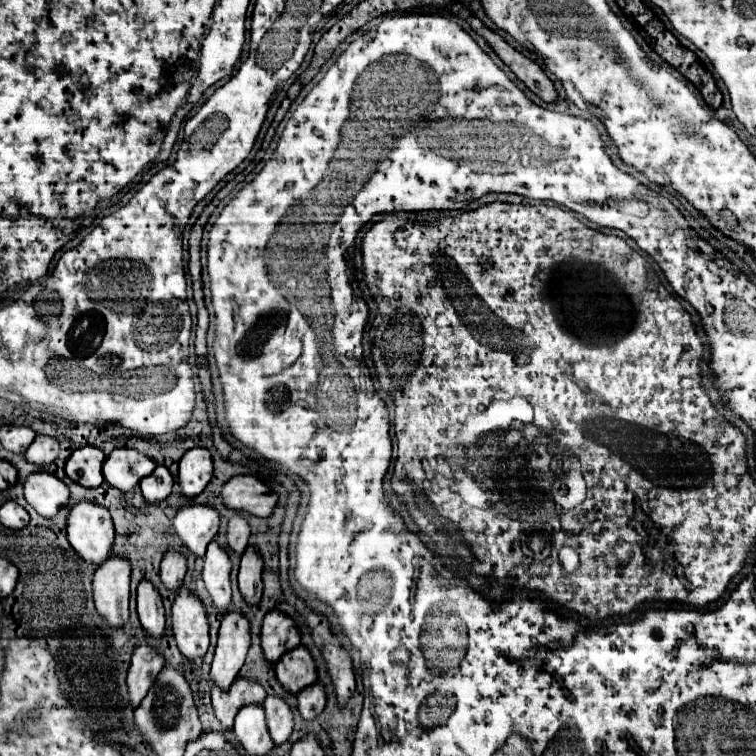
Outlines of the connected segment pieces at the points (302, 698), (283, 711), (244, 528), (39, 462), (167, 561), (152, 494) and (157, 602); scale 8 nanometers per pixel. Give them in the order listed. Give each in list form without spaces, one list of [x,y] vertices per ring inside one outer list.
[[[314,683],[306,689],[302,689],[302,693],[298,693],[298,713],[306,719],[312,721],[314,717],[318,717],[322,713],[326,705],[326,695],[320,683]]]
[[[268,695],[265,699],[264,711],[266,711],[266,725],[270,731],[270,737],[274,745],[282,745],[288,741],[294,729],[290,707],[280,697],[274,697],[274,695]]]
[[[234,515],[228,521],[228,531],[226,531],[228,547],[236,555],[242,555],[246,551],[246,547],[248,547],[248,537],[250,537],[250,527],[248,527],[246,519],[242,515]]]
[[[38,435],[24,455],[26,455],[28,463],[32,463],[36,467],[48,467],[56,461],[58,453],[60,453],[60,447],[58,447],[58,441],[54,437]]]
[[[168,551],[166,557],[162,559],[162,567],[160,567],[160,579],[166,585],[166,589],[178,591],[184,575],[186,575],[186,559],[180,553]]]
[[[158,465],[150,477],[142,479],[140,491],[146,501],[162,503],[172,493],[172,485],[174,485],[174,479],[172,479],[170,471],[166,467]]]
[[[148,581],[138,585],[138,617],[152,639],[164,637],[164,605],[158,591]]]

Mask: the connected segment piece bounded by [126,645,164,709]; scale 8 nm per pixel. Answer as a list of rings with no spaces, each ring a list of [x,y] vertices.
[[[138,645],[134,649],[132,665],[128,669],[128,679],[126,679],[128,697],[134,709],[142,703],[142,699],[150,691],[150,685],[154,683],[156,673],[162,671],[162,667],[164,659],[158,653],[154,653],[148,645]]]

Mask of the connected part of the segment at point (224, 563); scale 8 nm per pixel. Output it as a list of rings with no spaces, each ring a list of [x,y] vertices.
[[[212,541],[204,555],[202,579],[214,607],[220,613],[226,613],[230,607],[230,569],[232,563],[226,551],[216,541]]]

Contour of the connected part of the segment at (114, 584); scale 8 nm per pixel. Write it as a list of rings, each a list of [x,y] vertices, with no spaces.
[[[110,557],[94,573],[94,605],[100,617],[114,629],[128,621],[128,585],[130,563],[120,557]]]

